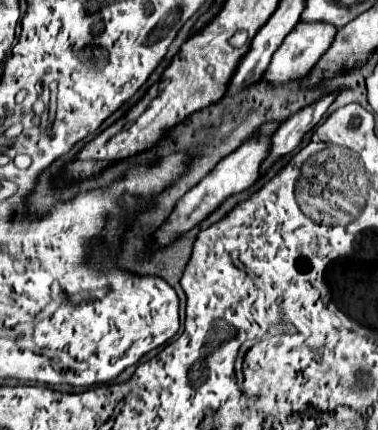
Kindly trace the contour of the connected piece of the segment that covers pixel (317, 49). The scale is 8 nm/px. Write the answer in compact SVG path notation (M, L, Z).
M300 21L284 39L284 43L278 47L278 51L272 55L272 61L270 61L270 67L266 69L266 79L272 81L272 83L286 83L290 79L298 79L302 75L306 75L316 63L318 59L328 51L328 47L332 45L334 41L334 35L336 35L336 27L332 23L326 23L326 21Z

